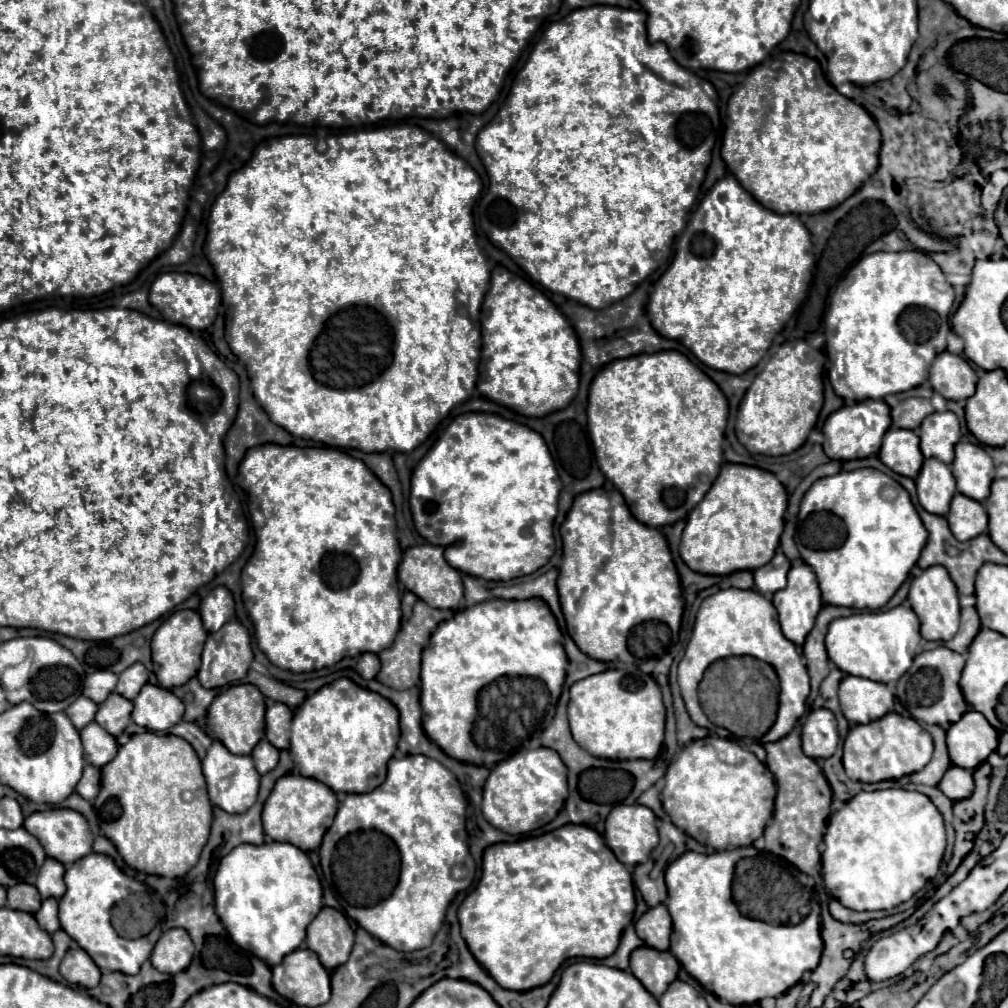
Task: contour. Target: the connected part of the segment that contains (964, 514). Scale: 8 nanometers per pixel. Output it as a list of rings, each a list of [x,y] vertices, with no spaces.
[[[964,494],[954,496],[952,508],[950,508],[946,520],[950,524],[954,538],[960,542],[976,538],[982,532],[986,532],[986,528],[988,528],[988,514],[982,508],[982,504]]]

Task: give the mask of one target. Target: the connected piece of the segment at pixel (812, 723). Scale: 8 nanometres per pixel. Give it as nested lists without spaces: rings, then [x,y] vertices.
[[[816,708],[802,726],[802,750],[810,758],[830,758],[838,748],[838,724],[832,712]]]

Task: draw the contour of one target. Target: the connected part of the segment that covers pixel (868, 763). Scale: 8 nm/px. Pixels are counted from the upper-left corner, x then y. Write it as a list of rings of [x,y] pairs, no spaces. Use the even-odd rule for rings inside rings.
[[[896,712],[886,714],[870,724],[852,726],[844,740],[844,768],[850,780],[858,782],[880,782],[898,780],[902,776],[914,774],[928,764],[932,758],[932,738],[930,734],[912,718],[900,716]]]

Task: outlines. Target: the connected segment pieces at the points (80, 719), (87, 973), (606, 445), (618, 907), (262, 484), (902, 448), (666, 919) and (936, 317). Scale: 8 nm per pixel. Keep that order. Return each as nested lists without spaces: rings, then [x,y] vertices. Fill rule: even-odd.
[[[78,696],[78,698],[66,708],[66,714],[68,714],[68,718],[72,720],[74,728],[76,728],[76,730],[82,730],[86,724],[90,724],[90,722],[94,720],[96,708],[98,708],[98,706],[96,706],[90,698]]]
[[[70,948],[60,964],[60,974],[70,982],[84,988],[94,988],[100,982],[100,970],[82,948]]]
[[[664,350],[664,352],[654,352],[654,354],[638,354],[638,356],[614,360],[610,364],[606,364],[598,372],[598,376],[592,380],[590,392],[588,392],[588,432],[590,432],[592,446],[594,446],[598,468],[620,490],[620,494],[624,496],[624,500],[630,500],[628,502],[628,508],[632,508],[632,514],[642,524],[648,524],[652,528],[660,528],[660,526],[666,526],[666,524],[674,524],[678,520],[684,520],[688,516],[688,512],[710,490],[712,482],[716,480],[716,476],[720,472],[722,440],[724,440],[724,430],[726,430],[726,418],[728,418],[728,398],[724,396],[724,392],[696,364],[692,364],[678,350]]]
[[[566,824],[554,832],[542,834],[538,838],[524,838],[518,842],[502,842],[502,844],[492,844],[490,848],[486,848],[484,852],[484,864],[482,864],[482,878],[474,888],[474,894],[470,892],[466,896],[466,900],[460,904],[458,908],[458,920],[462,926],[462,938],[466,940],[470,952],[474,954],[474,958],[478,960],[478,964],[482,968],[488,970],[488,974],[506,990],[516,990],[516,992],[526,992],[538,986],[548,984],[548,980],[554,976],[554,972],[568,960],[568,958],[608,958],[610,954],[614,954],[614,950],[620,944],[620,936],[624,932],[624,928],[632,922],[636,910],[636,900],[634,900],[634,884],[632,884],[632,876],[626,870],[624,864],[620,864],[620,860],[616,860],[614,852],[604,844],[602,836],[584,826],[584,824]]]
[[[264,444],[258,448],[250,448],[239,465],[240,484],[249,495],[249,512],[254,532],[256,532],[256,552],[248,560],[242,570],[242,600],[254,622],[258,648],[268,656],[272,664],[290,672],[310,672],[326,666],[334,666],[342,658],[354,658],[362,652],[378,654],[384,648],[392,646],[396,632],[400,630],[400,592],[396,568],[402,560],[402,550],[396,538],[396,522],[394,522],[394,504],[390,490],[366,468],[364,462],[336,450],[336,448],[296,448],[296,446],[278,446]]]
[[[890,428],[880,448],[880,460],[896,474],[916,478],[924,462],[920,452],[920,438],[912,430]]]
[[[664,904],[650,908],[636,922],[636,934],[644,940],[646,946],[656,948],[656,950],[668,950],[670,932],[672,932],[672,918]]]
[[[906,250],[906,252],[874,252],[870,256],[864,256],[850,272],[840,279],[834,293],[830,297],[828,310],[825,315],[825,350],[828,354],[828,378],[830,384],[834,388],[834,392],[844,398],[846,402],[860,402],[860,400],[878,400],[884,398],[888,394],[898,394],[898,392],[906,392],[912,390],[916,386],[920,386],[924,380],[929,377],[928,371],[932,360],[938,356],[938,352],[946,350],[946,336],[950,332],[950,310],[954,304],[954,288],[948,284],[946,276],[942,274],[942,270],[938,268],[936,262],[930,260],[930,256],[918,252],[918,250]]]

